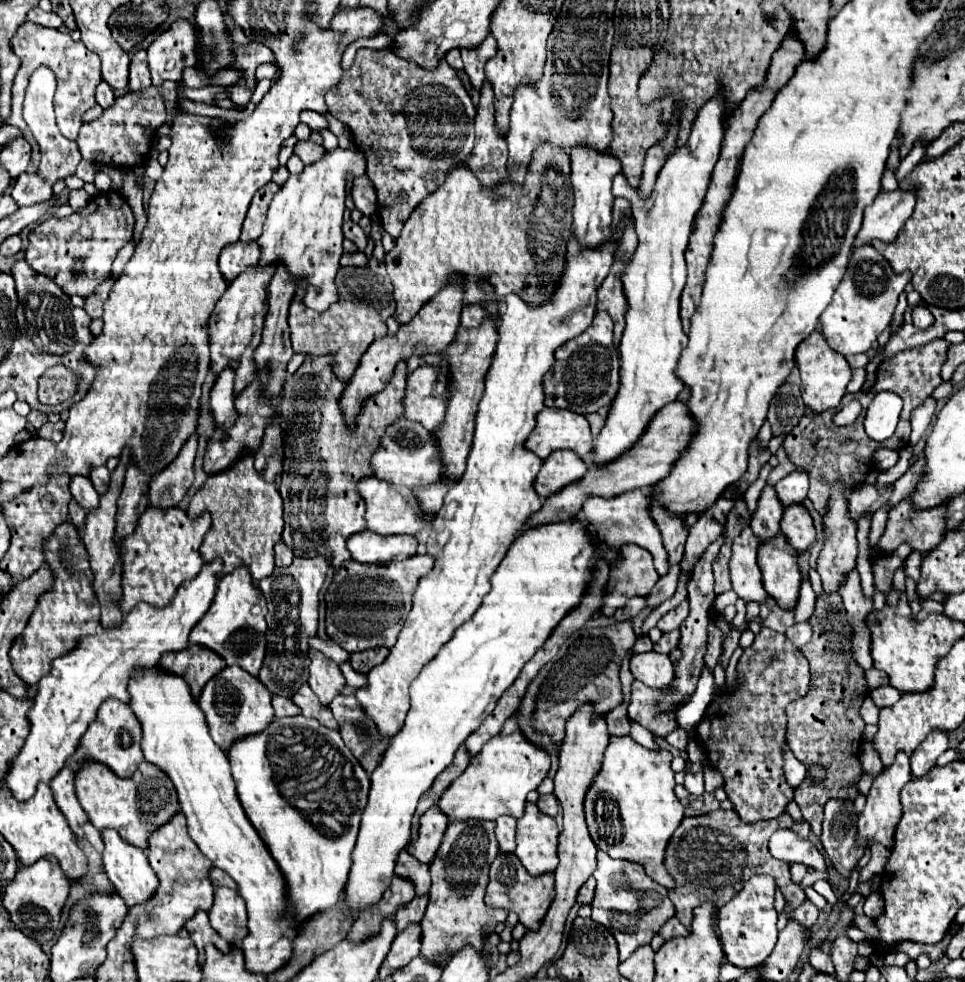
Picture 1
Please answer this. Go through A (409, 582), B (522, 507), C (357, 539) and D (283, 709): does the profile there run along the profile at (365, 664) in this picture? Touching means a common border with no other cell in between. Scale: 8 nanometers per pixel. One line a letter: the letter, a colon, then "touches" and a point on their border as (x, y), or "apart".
A: touches (370, 647)
B: touches (380, 662)
C: apart
D: apart

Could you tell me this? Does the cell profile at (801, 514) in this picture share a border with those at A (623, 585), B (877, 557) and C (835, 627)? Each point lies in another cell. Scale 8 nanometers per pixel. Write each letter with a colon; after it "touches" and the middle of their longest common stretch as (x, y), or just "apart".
A: apart
B: apart
C: apart

